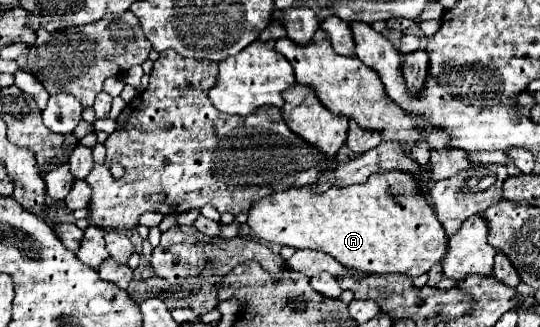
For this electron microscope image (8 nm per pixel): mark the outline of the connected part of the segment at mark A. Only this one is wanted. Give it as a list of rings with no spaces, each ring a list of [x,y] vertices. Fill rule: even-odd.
[[[380,171],[374,173],[364,185],[330,187],[322,195],[312,193],[310,187],[276,191],[270,197],[254,203],[248,213],[248,225],[262,241],[328,253],[344,267],[364,273],[404,273],[408,277],[418,277],[428,273],[430,267],[440,263],[444,253],[448,253],[448,235],[436,219],[432,205],[418,193],[412,175],[402,171]]]

